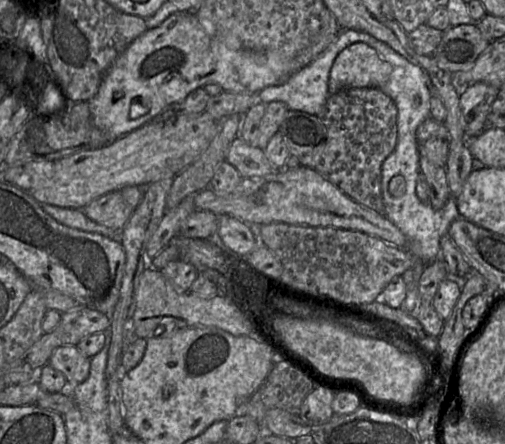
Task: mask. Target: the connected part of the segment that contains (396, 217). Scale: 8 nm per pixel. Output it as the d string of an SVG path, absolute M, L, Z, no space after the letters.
M405 180L405 192L403 195L393 197L387 190L382 193L383 213L390 222L396 225L407 237L407 249L421 263L427 264L439 259L440 240L449 230L451 223L460 214L454 198L449 198L445 205L440 209L434 209L428 204L412 196L412 186Z

